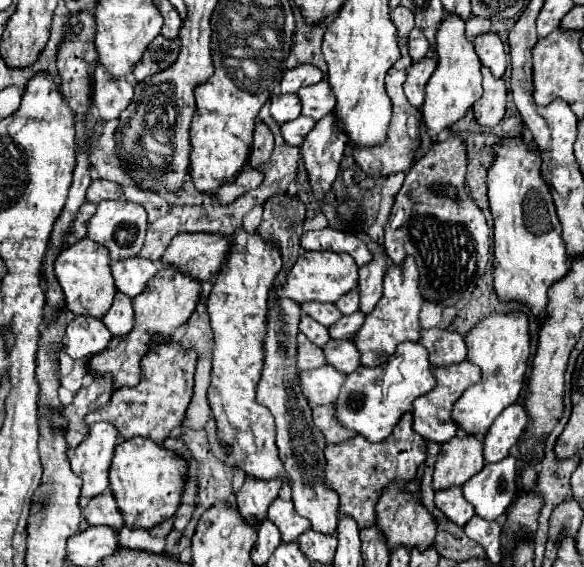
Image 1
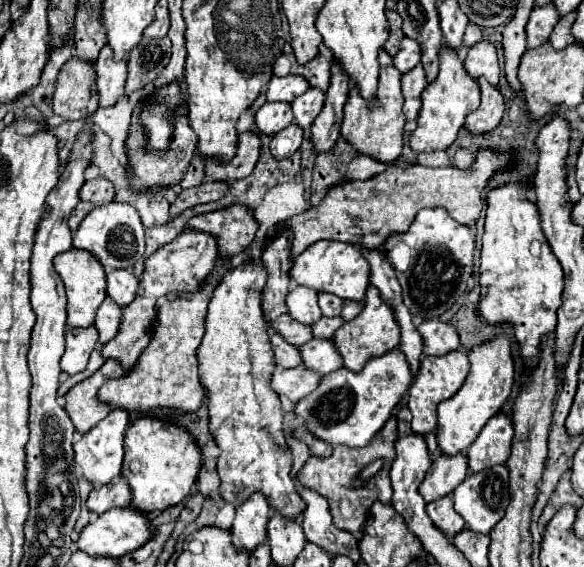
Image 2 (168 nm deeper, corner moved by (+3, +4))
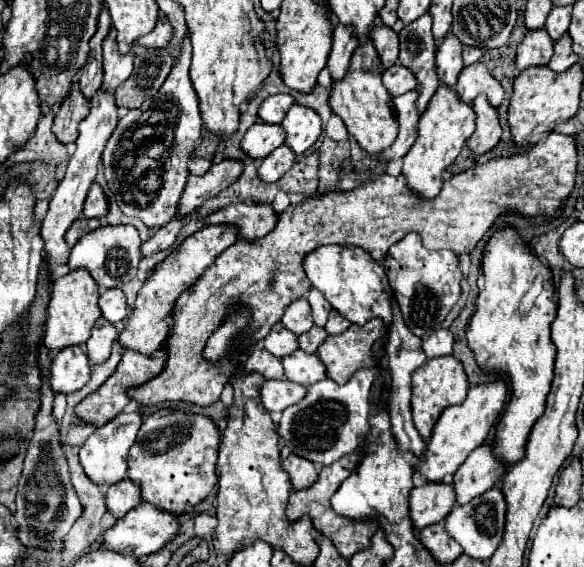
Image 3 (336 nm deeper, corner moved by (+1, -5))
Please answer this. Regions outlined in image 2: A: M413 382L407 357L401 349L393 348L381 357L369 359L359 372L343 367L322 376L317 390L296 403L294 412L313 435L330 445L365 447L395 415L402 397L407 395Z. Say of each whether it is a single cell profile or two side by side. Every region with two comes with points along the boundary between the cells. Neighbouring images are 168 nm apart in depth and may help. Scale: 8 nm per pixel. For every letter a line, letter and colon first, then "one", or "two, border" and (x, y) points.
A: one

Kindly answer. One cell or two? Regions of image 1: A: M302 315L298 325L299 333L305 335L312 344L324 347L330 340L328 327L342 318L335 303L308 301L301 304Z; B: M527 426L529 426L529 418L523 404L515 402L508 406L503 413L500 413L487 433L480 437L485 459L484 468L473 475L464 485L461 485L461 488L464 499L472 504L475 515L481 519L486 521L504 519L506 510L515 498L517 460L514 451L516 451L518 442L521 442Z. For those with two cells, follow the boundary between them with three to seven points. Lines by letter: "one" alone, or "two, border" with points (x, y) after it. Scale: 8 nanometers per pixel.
A: two, border (302, 314), (307, 314), (327, 328)
B: two, border (513, 453), (501, 460), (485, 464)

